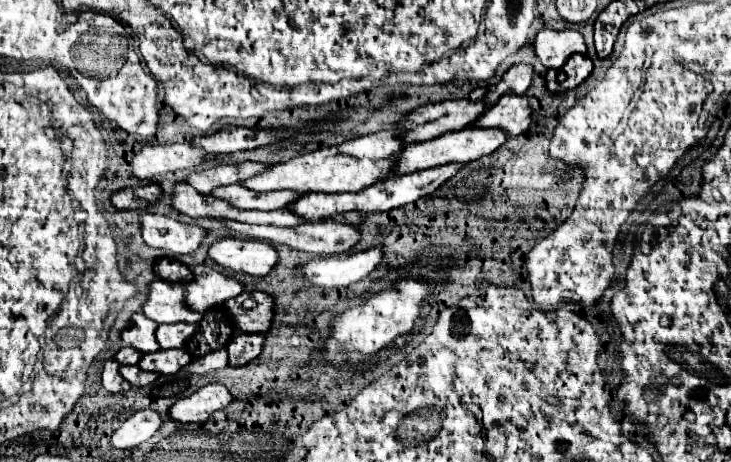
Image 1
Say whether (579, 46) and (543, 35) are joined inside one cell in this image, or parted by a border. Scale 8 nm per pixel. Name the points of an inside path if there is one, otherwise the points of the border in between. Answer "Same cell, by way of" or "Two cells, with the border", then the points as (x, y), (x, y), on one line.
Same cell, by way of (561, 43)

